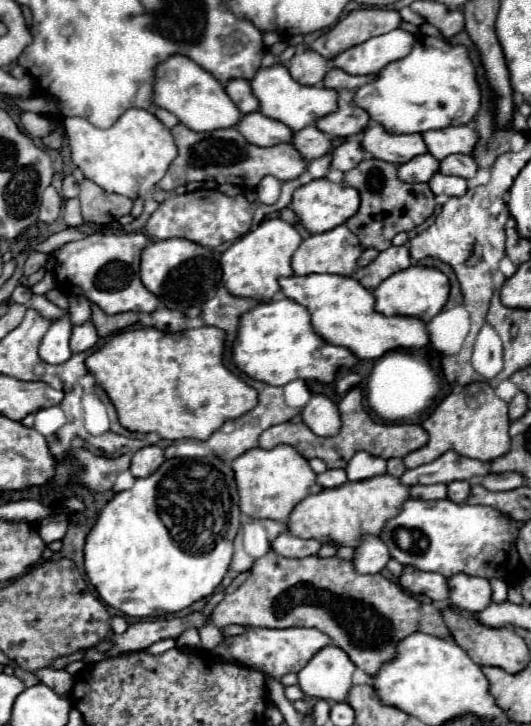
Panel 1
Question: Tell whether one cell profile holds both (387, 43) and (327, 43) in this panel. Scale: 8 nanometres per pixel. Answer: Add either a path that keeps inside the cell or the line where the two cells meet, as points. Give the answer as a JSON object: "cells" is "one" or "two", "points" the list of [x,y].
{"cells":"two","points":[[330,62],[338,54],[342,54],[342,52],[358,46],[358,44],[374,38],[374,36],[387,34],[400,27]]}

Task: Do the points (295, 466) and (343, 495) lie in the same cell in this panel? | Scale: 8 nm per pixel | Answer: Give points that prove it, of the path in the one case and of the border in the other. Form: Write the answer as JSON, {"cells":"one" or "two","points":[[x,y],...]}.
{"cells":"two","points":[[287,523],[292,510],[304,498],[312,494],[319,494],[323,489]]}

